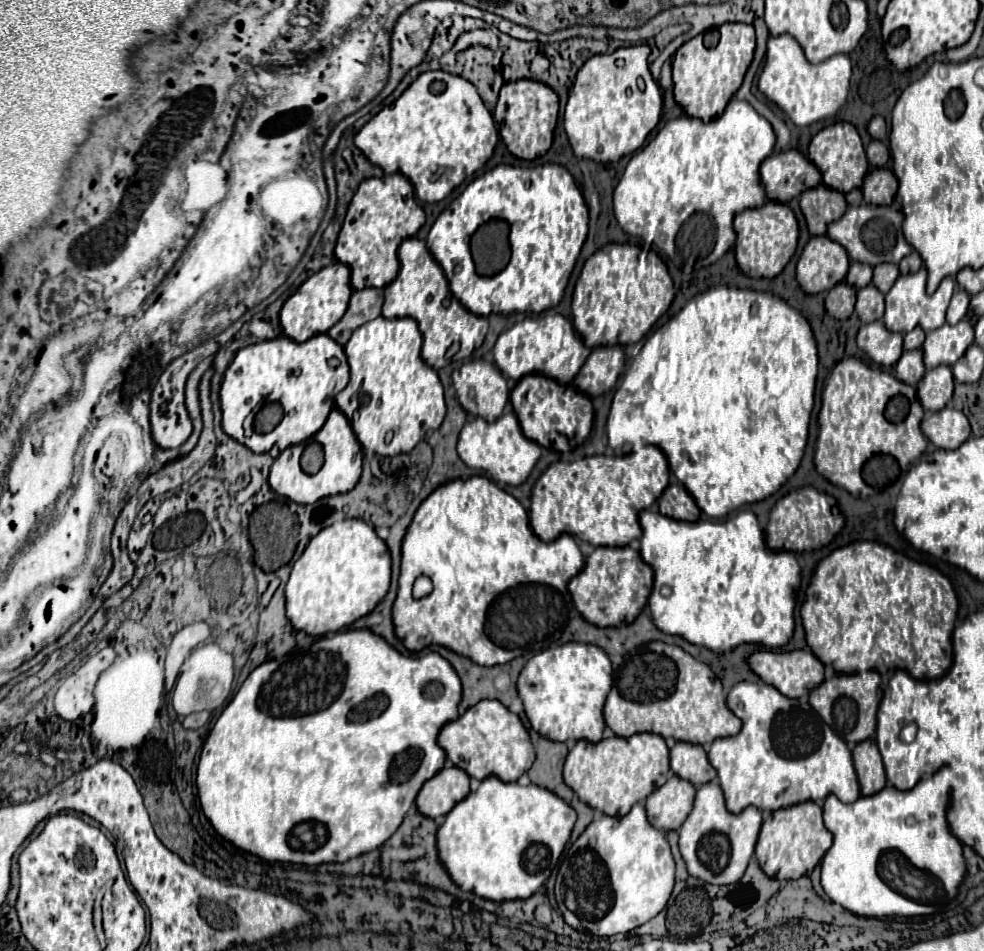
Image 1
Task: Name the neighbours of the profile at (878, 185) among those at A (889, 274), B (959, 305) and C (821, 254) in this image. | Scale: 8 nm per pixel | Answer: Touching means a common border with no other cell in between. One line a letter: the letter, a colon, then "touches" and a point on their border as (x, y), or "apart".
A: apart
B: apart
C: apart

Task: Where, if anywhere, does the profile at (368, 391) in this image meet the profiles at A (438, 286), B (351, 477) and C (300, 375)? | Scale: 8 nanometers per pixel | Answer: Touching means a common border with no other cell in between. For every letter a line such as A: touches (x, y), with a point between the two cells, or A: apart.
A: touches (421, 337)
B: touches (352, 428)
C: touches (349, 375)

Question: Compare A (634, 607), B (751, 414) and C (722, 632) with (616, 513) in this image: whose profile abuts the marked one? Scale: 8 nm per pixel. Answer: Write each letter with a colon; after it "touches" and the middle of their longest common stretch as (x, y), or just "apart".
A: touches (613, 546)
B: touches (646, 445)
C: touches (640, 523)

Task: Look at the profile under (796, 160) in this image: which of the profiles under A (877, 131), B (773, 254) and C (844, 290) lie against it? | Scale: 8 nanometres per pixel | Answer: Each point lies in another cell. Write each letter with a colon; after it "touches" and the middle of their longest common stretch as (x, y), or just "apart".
A: apart
B: touches (776, 201)
C: apart

